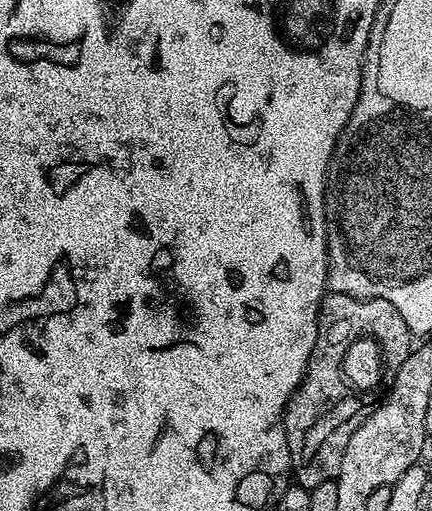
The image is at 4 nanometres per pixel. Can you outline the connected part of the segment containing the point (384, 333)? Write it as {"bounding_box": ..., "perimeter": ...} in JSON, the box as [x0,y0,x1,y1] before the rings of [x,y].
{"bounding_box":[284,292,412,490],"perimeter":[[[327,292],[318,312],[316,347],[298,390],[286,404],[284,418],[292,477],[297,484],[308,490],[337,478],[340,459],[344,459],[344,447],[348,447],[352,431],[356,431],[356,427],[364,423],[366,414],[372,408],[371,402],[358,398],[361,396],[347,384],[342,371],[346,348],[361,342],[363,338],[378,342],[385,372],[390,375],[400,371],[400,363],[408,359],[412,348],[412,334],[408,323],[404,323],[404,315],[400,315],[400,311],[396,311],[396,307],[388,303],[388,299]]]}

